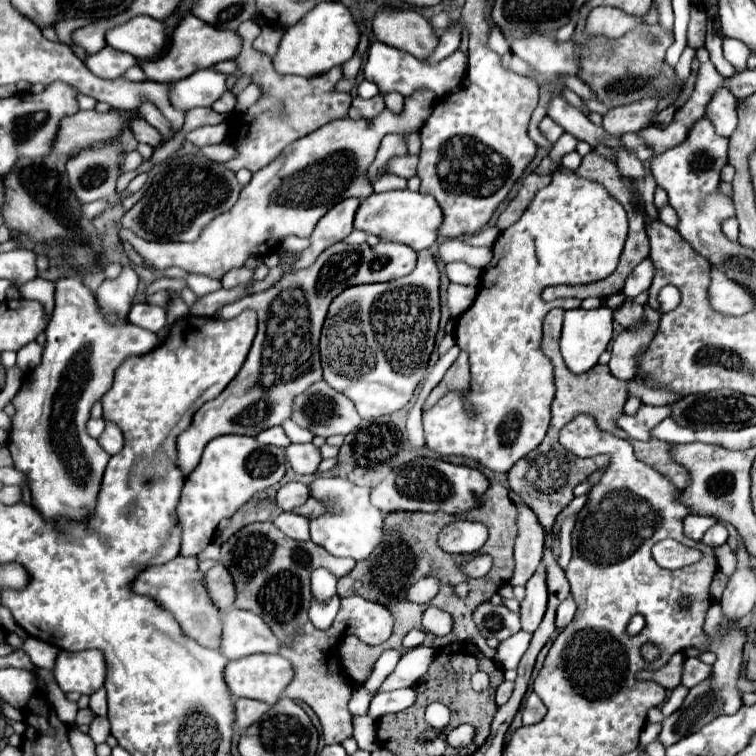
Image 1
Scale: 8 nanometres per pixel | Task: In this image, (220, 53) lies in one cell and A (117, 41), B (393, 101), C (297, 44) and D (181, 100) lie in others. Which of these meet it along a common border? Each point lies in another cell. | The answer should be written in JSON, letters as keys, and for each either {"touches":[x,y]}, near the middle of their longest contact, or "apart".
{"A":{"touches":[160,55]},"B":"apart","C":"apart","D":{"touches":[191,74]}}

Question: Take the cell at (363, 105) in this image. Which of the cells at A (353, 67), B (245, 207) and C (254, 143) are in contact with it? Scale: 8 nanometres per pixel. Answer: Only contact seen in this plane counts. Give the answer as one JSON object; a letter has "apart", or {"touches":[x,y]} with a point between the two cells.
{"A":"apart","B":{"touches":[365,118]},"C":{"touches":[349,104]}}

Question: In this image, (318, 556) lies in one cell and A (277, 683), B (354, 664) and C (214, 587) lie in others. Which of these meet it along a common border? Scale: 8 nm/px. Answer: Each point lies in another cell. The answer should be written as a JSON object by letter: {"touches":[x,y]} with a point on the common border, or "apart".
{"A":{"touches":[292,668]},"B":{"touches":[363,643]},"C":{"touches":[232,578]}}

